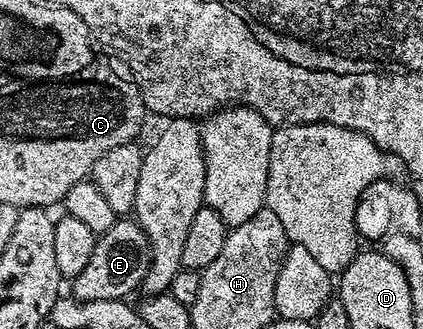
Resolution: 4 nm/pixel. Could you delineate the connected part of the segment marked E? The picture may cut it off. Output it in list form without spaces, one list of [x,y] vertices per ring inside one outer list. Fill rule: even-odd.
[[[116,219],[113,227],[109,227],[109,231],[98,234],[93,247],[93,256],[89,259],[89,263],[86,264],[85,268],[81,270],[81,275],[77,275],[70,282],[72,289],[70,289],[70,292],[79,301],[124,300],[130,298],[130,293],[142,286],[145,279],[145,271],[149,271],[149,263],[151,262],[150,248],[151,244],[138,221],[134,219]]]

